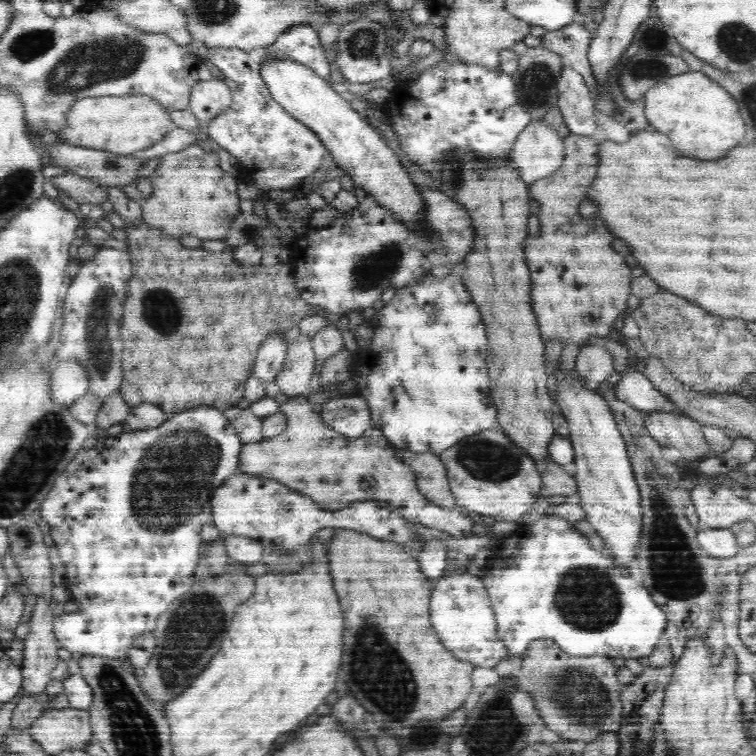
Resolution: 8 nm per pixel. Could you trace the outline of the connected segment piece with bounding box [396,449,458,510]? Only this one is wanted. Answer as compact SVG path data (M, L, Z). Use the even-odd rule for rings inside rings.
M397 449L397 457L405 462L416 475L417 489L433 504L447 510L458 509L447 479L447 470L439 455L420 454L408 449Z

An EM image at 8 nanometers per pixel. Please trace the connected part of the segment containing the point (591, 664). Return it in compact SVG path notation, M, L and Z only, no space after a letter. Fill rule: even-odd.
M541 639L536 640L521 658L516 688L532 697L536 712L548 730L554 730L564 739L588 743L602 732L617 732L621 727L622 685L616 678L618 667L610 657L577 657L562 651L556 642Z

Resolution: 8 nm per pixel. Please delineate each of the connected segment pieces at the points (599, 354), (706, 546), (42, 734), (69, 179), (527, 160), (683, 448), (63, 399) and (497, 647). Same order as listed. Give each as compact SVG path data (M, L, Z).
M588 344L581 347L576 357L574 374L580 375L586 381L586 386L595 388L607 380L614 372L614 361L604 347Z
M730 528L698 532L698 546L700 546L700 550L704 550L706 554L714 556L716 559L731 558L742 550L730 532Z
M49 708L27 728L27 731L36 743L42 745L48 755L56 755L71 748L86 751L88 744L93 740L88 720L89 709Z
M64 173L63 175L52 177L50 184L60 192L68 194L79 205L82 203L100 205L102 202L107 201L107 194L103 185L74 173Z
M535 119L516 137L510 160L530 185L558 170L566 158L565 143L545 119Z
M654 412L645 416L646 432L663 446L678 448L688 460L712 454L702 427L700 422L680 413Z
M71 360L58 361L55 370L51 371L50 390L52 390L53 398L62 406L72 406L80 396L87 394L88 377L84 367L79 362L71 362Z
M450 574L442 576L434 584L436 588L430 598L430 618L442 644L458 660L468 660L474 666L494 668L500 660L508 658L508 649L498 637L490 595L482 580L472 574Z

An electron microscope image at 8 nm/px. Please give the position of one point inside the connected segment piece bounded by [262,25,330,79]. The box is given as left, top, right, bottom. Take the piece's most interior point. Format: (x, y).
(301, 44)

